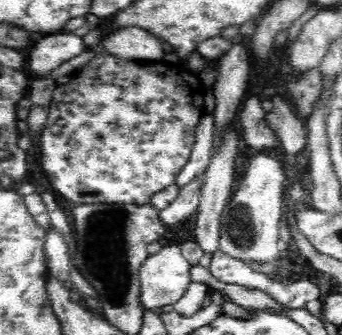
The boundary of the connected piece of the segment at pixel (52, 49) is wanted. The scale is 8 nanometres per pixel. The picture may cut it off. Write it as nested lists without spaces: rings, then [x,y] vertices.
[[[55,34],[37,42],[29,52],[29,68],[37,74],[47,74],[59,68],[63,62],[79,56],[85,50],[85,42],[75,34]]]

